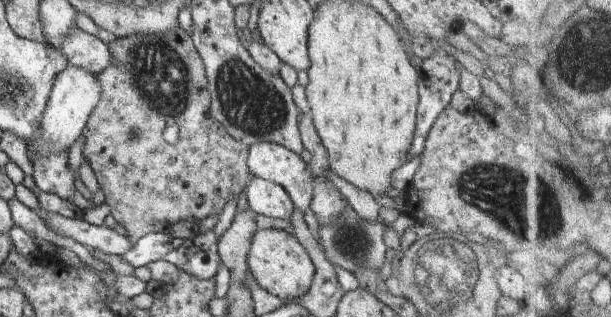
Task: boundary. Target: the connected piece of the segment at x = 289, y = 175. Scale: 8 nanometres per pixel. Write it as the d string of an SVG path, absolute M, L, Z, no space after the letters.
M261 142L250 147L247 163L252 175L283 186L288 191L293 205L304 214L313 197L313 178L307 160L303 160L300 154L285 146L271 142Z

